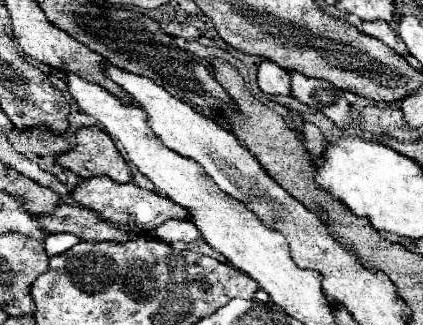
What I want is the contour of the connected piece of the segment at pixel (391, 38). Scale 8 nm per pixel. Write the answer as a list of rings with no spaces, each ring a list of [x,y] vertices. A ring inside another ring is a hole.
[[[382,20],[368,22],[368,24],[364,24],[364,22],[356,22],[356,26],[358,26],[358,30],[362,30],[364,34],[368,34],[368,36],[374,36],[374,38],[382,40],[382,42],[384,42],[384,44],[388,44],[390,48],[396,48],[396,44],[398,44],[396,32],[390,28],[390,24],[382,22]]]

